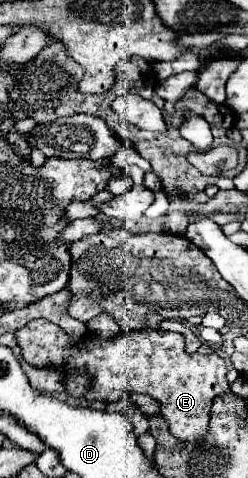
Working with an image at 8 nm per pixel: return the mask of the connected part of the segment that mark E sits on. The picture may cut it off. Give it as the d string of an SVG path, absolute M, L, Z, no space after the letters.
M46 318L30 320L24 328L16 332L24 360L34 368L58 366L64 372L86 372L92 378L92 386L86 392L86 400L114 402L120 400L124 392L146 394L160 402L160 414L172 428L172 434L186 440L204 440L208 428L208 414L212 400L220 394L228 394L230 386L226 382L226 362L216 354L186 354L184 336L164 330L140 330L120 334L110 340L98 340L86 334L80 342L70 342L66 332Z

